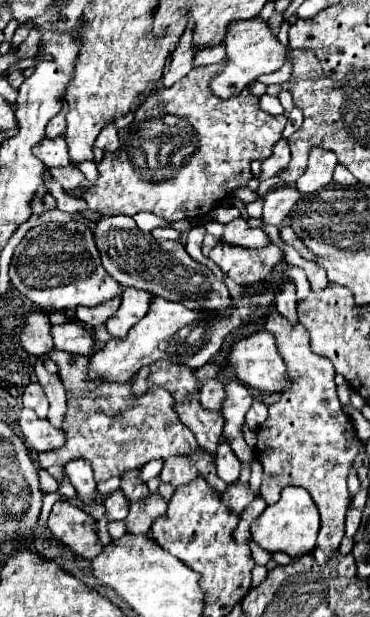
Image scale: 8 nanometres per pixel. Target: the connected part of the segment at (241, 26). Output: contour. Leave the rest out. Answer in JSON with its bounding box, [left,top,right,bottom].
[211,17,289,99]

